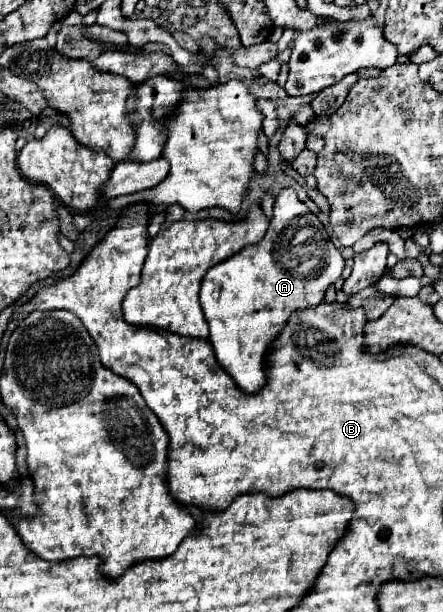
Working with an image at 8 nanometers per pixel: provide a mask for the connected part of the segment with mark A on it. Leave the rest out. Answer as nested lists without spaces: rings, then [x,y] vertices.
[[[285,187],[275,197],[273,217],[263,239],[207,269],[199,299],[209,323],[209,341],[219,365],[231,373],[245,393],[259,391],[267,381],[265,353],[291,311],[319,305],[327,287],[341,277],[343,267],[343,257],[317,215],[299,201],[295,189]]]

